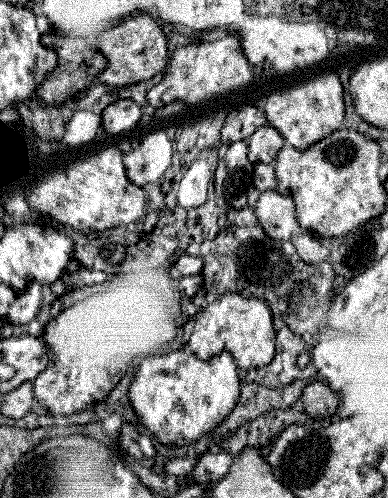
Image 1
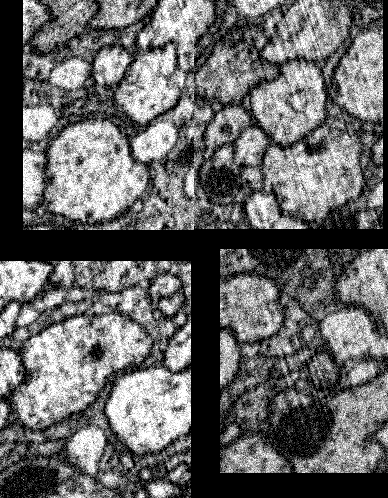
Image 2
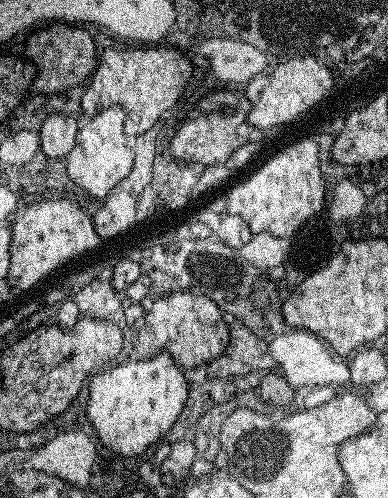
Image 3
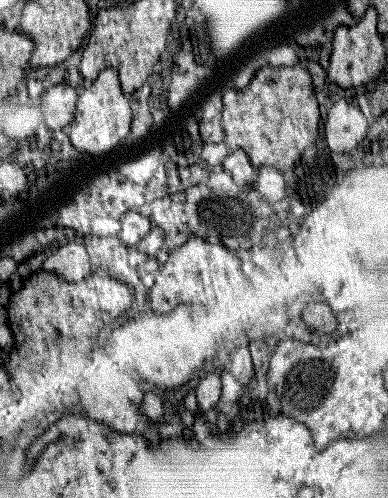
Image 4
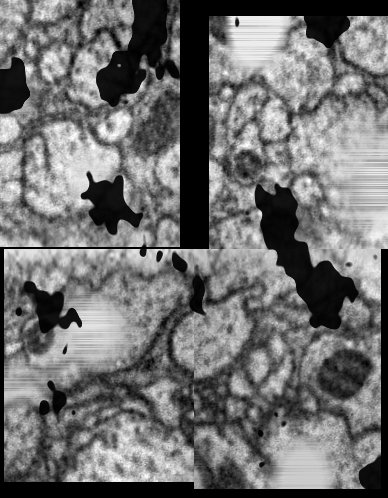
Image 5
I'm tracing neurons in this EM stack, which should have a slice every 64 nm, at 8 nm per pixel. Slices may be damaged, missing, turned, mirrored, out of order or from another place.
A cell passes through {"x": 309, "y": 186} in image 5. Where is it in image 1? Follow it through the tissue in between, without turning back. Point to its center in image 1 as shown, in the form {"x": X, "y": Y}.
{"x": 275, "y": 213}

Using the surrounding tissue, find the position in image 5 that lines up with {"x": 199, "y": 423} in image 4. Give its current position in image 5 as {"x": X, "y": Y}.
{"x": 232, "y": 416}

